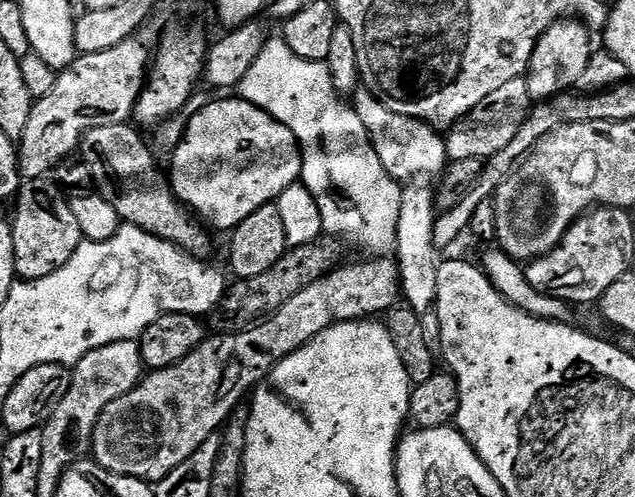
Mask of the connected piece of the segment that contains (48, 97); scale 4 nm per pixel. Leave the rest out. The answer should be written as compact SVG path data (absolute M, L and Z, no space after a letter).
M130 38L108 52L95 54L78 54L74 63L61 71L54 82L54 87L33 103L30 119L23 130L20 141L17 143L19 168L23 179L42 178L51 173L54 167L64 158L71 157L79 149L79 142L83 135L90 130L102 127L118 128L121 122L131 119L134 105L142 92L145 78L148 74L148 54L145 48L136 39Z

